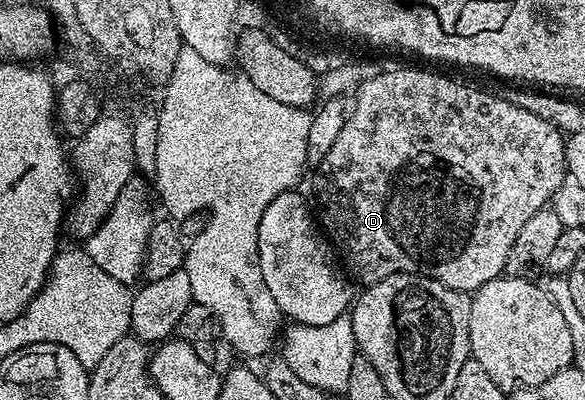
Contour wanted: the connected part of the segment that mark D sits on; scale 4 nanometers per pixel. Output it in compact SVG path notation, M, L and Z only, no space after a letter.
M397 67L394 71L383 69L375 77L363 81L355 88L351 106L345 116L343 130L335 145L327 152L327 157L316 164L317 180L313 187L317 190L315 219L326 239L329 240L344 270L361 285L378 283L392 275L425 275L428 279L447 285L452 291L472 293L479 290L487 281L502 278L507 257L511 257L511 245L523 230L523 225L535 217L535 213L546 210L551 200L567 182L565 169L566 136L553 124L529 113L527 109L513 104L508 97L492 95L477 87L468 87L457 79L448 79L437 71L424 71L421 67Z

